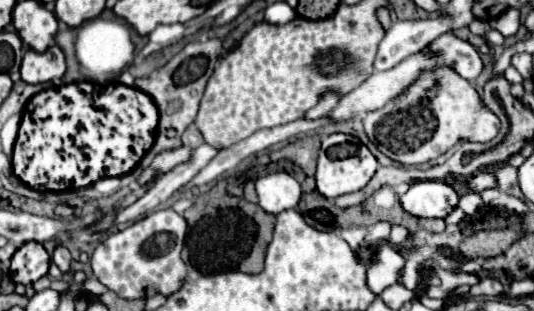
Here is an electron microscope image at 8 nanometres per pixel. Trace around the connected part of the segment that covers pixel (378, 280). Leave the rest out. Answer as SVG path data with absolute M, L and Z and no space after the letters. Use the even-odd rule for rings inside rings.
M380 242L378 262L368 266L368 286L374 294L380 294L386 286L396 284L398 270L404 266L406 258L390 242Z

